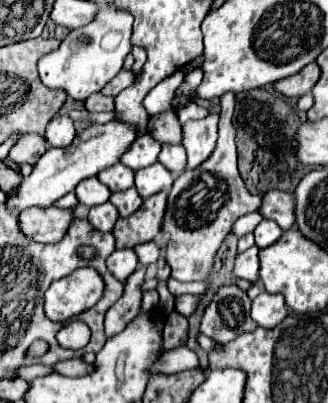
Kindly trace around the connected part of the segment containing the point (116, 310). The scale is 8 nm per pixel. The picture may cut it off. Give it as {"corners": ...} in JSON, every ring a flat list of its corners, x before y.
{"corners":[[140,265,138,271,134,271,128,277,128,281,124,285,122,297,108,309,106,321,104,321,106,337,112,337,112,335,120,333,122,329,126,329,126,325,138,315,138,311,140,311,140,299,142,299,140,285,144,283,144,273,146,273,146,269]]}

